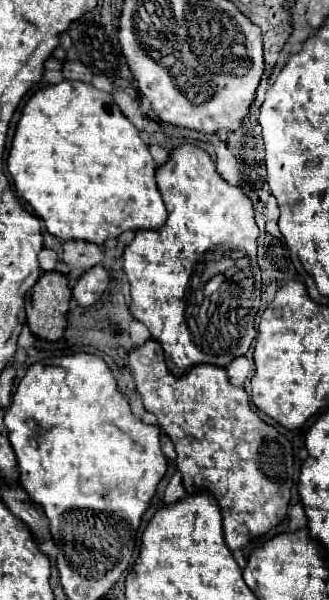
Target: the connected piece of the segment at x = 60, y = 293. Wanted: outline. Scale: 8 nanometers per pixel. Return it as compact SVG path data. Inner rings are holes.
M44 272L30 290L30 306L26 302L26 322L34 336L56 342L64 336L66 314L72 290L60 272Z

